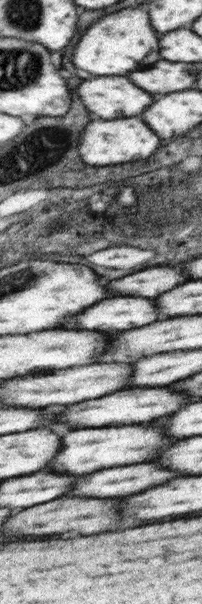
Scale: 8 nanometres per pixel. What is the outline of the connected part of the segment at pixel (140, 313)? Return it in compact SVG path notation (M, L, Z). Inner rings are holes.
M113 297L93 305L87 313L79 313L63 321L63 329L89 329L89 331L125 331L149 325L163 315L157 313L153 301L145 297Z

